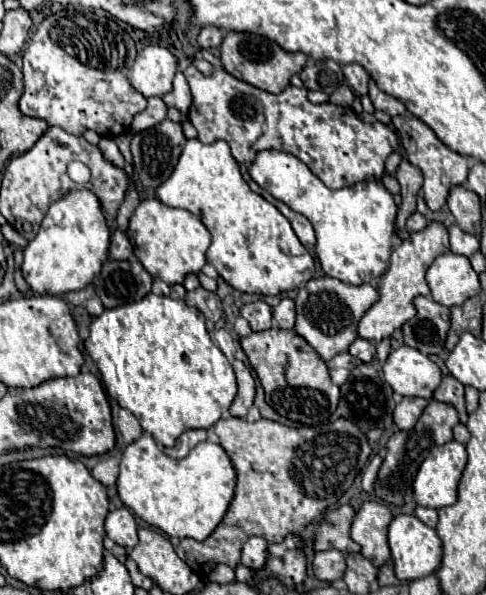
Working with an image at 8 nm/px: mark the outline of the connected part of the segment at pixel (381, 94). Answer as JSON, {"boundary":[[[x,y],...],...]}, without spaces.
{"boundary":[[[373,79],[369,81],[369,97],[371,97],[375,109],[385,111],[385,113],[389,113],[391,117],[393,117],[393,115],[405,115],[405,113],[407,113],[405,105],[403,105],[399,99],[395,99],[395,97],[387,95],[385,91],[381,91]]]}

